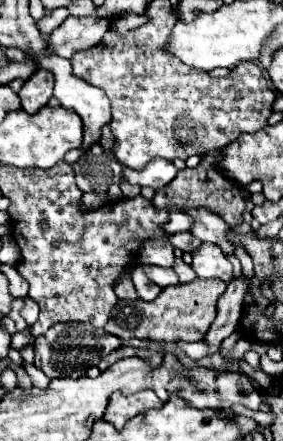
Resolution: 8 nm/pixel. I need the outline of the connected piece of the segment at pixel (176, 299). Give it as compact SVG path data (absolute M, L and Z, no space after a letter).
M192 280L188 284L168 286L160 292L154 302L144 300L120 300L112 312L110 320L106 322L104 330L118 336L120 340L184 340L184 342L198 342L210 330L216 318L216 302L220 294L226 290L226 282L222 280Z

